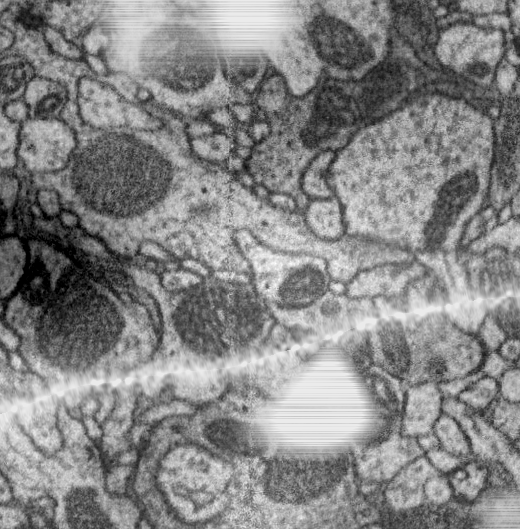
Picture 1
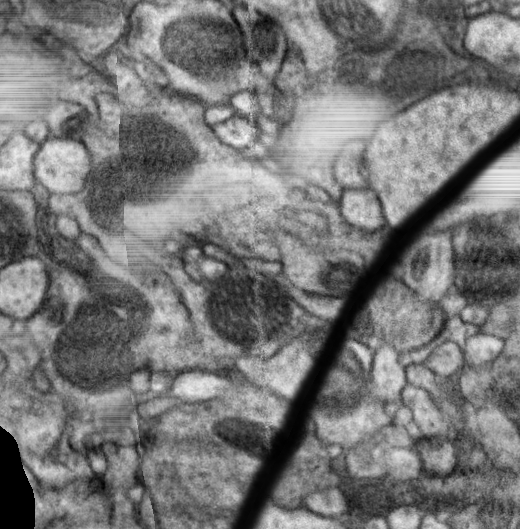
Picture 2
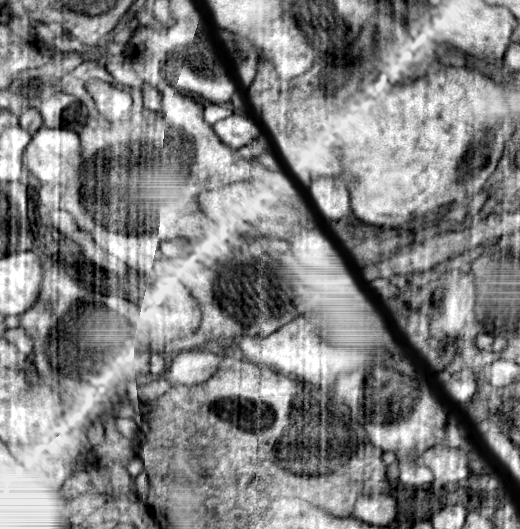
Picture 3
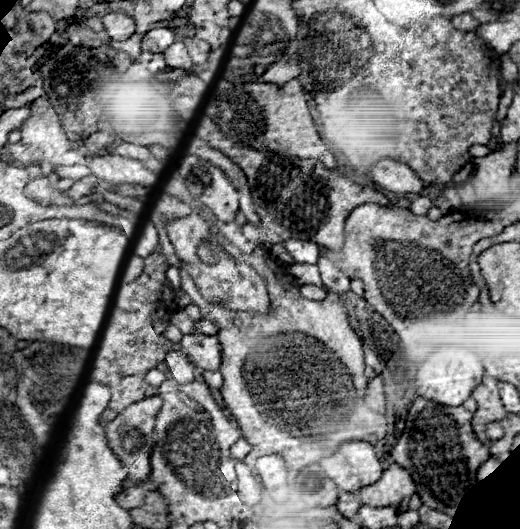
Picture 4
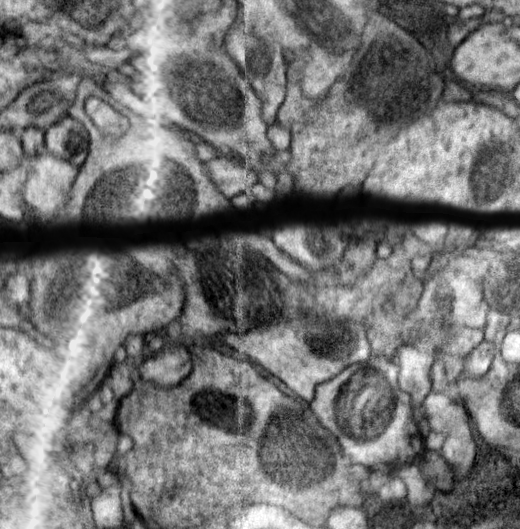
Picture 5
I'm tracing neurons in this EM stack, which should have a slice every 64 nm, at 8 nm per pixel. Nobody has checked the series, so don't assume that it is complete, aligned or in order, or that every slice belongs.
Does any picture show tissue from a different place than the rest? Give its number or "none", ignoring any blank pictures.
none

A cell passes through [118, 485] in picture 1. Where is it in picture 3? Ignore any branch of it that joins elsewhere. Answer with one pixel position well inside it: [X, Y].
[132, 511]

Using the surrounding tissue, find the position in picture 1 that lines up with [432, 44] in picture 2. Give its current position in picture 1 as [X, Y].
[405, 56]

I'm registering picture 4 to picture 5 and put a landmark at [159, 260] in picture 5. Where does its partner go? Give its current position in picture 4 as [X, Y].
[348, 253]

